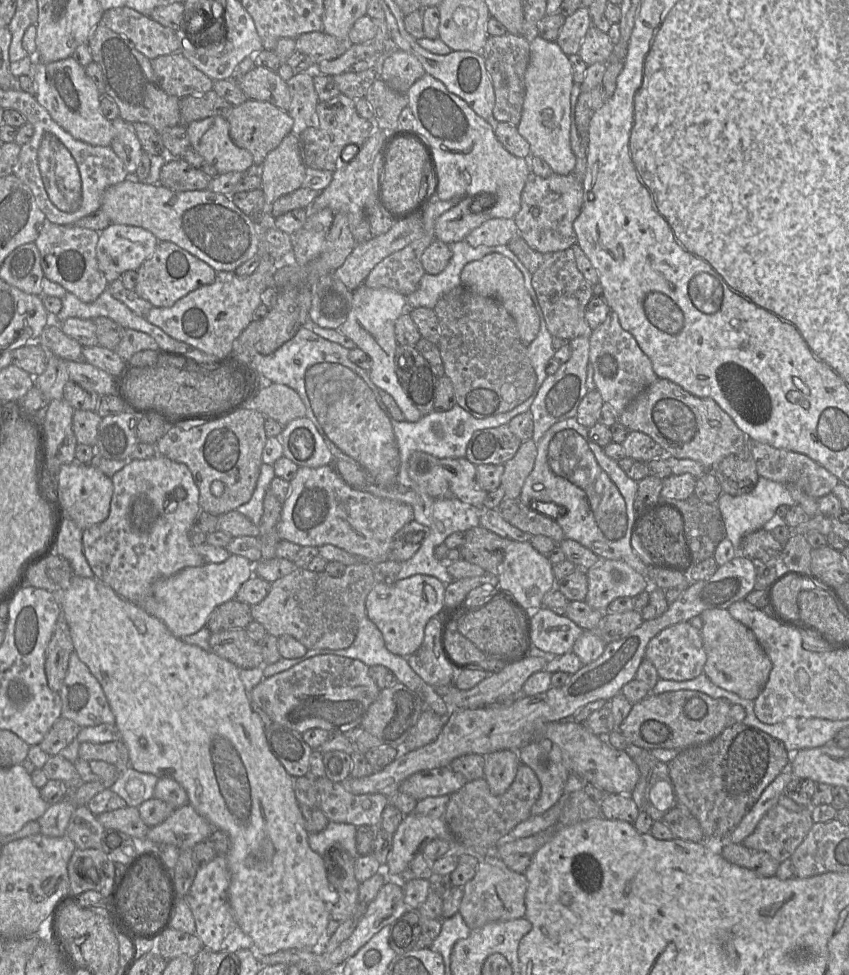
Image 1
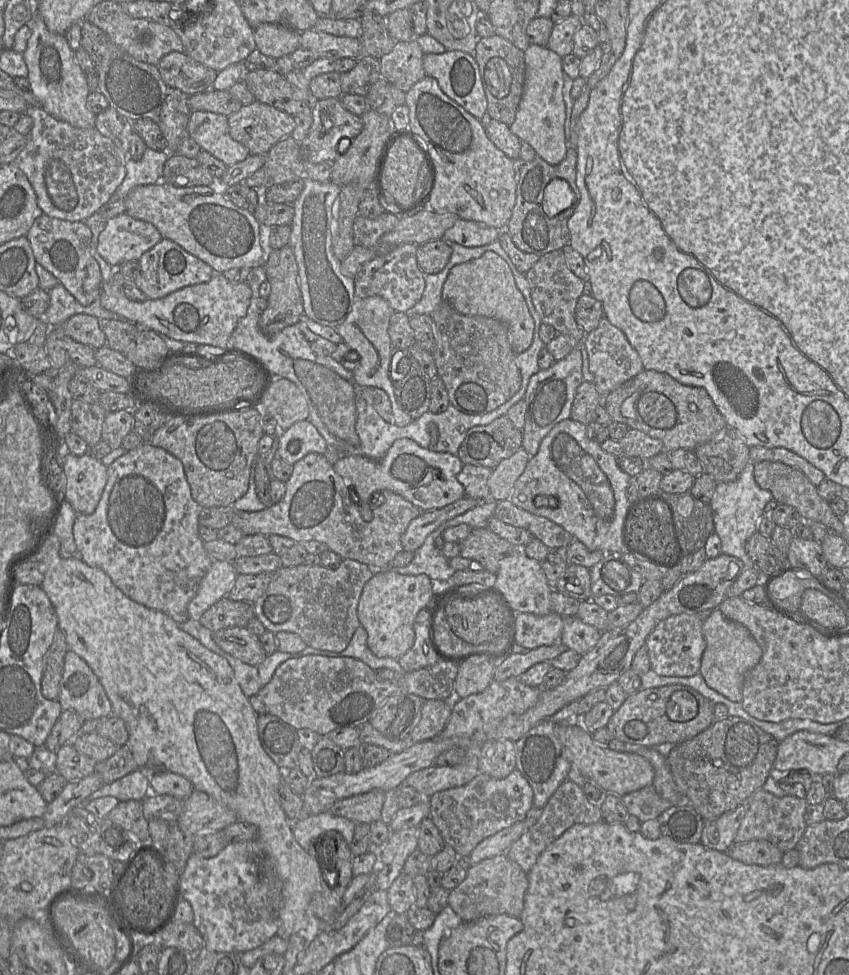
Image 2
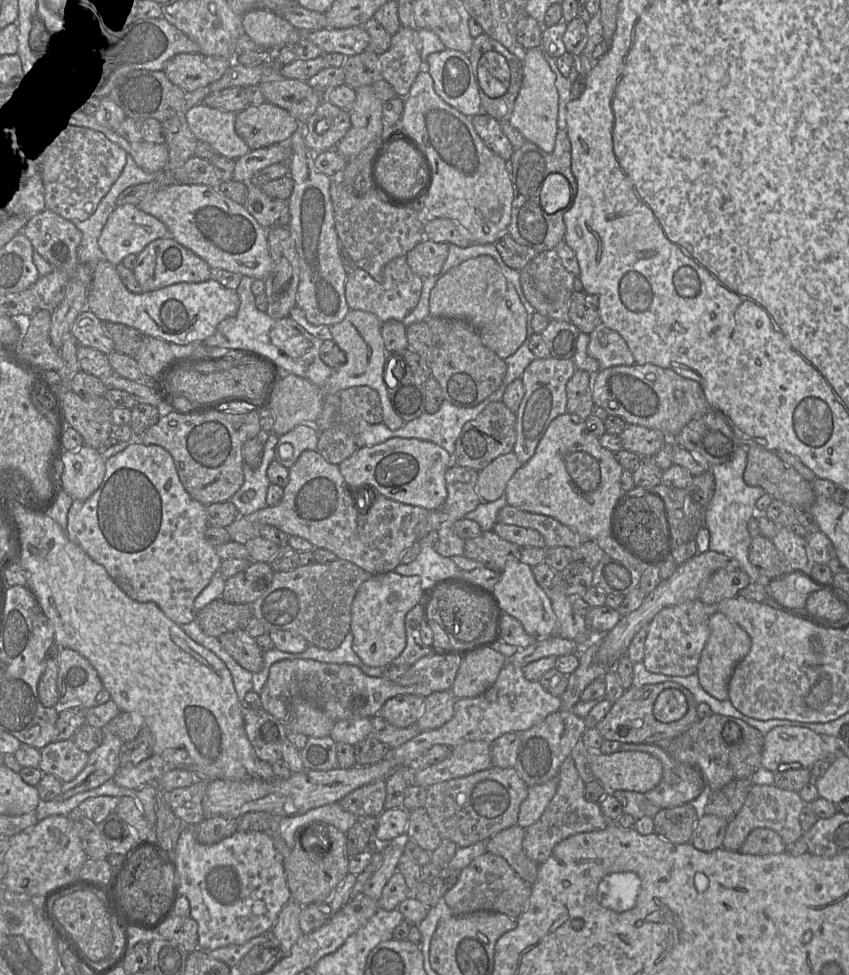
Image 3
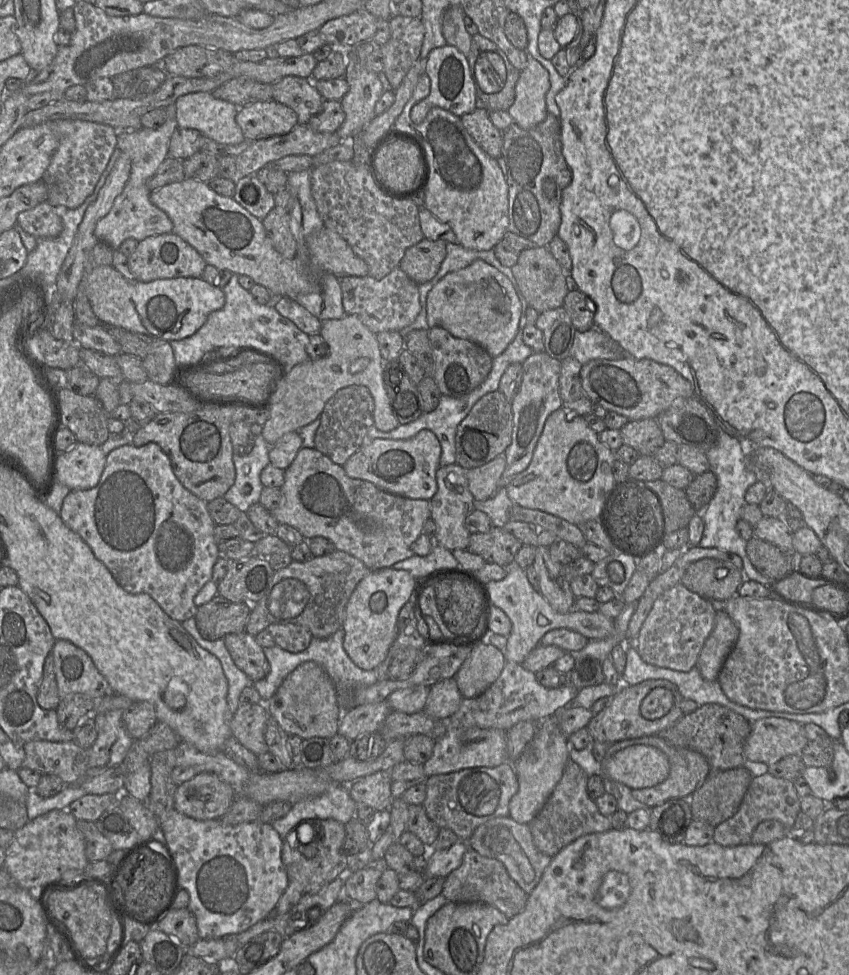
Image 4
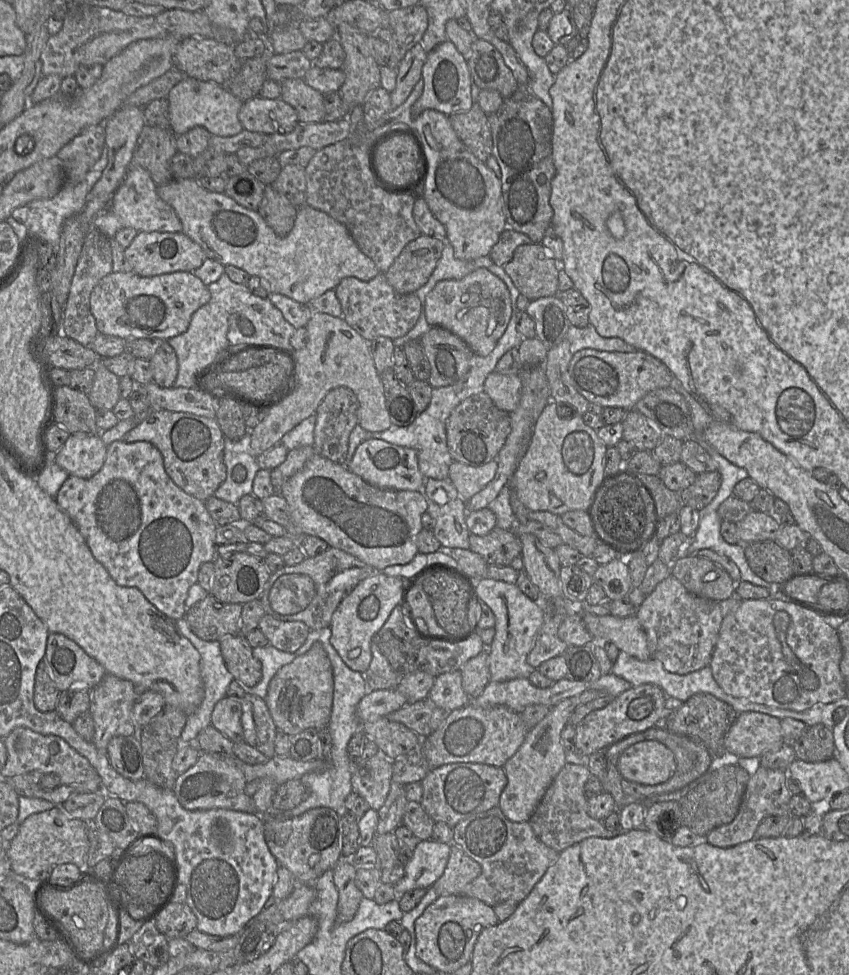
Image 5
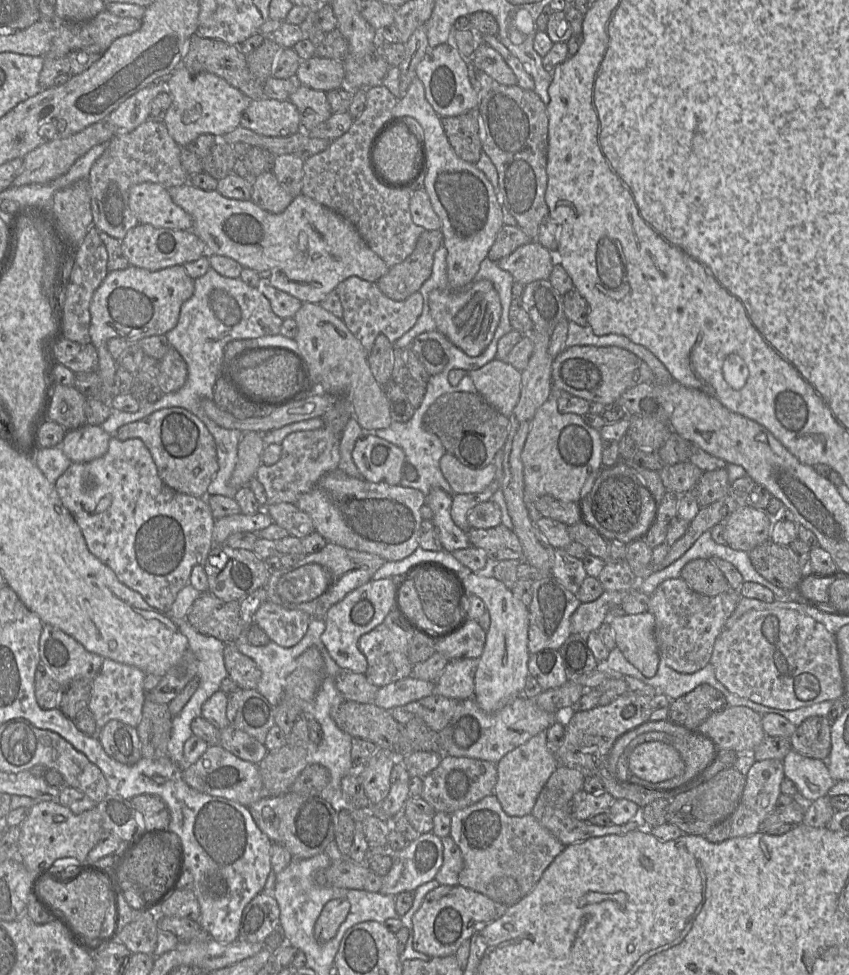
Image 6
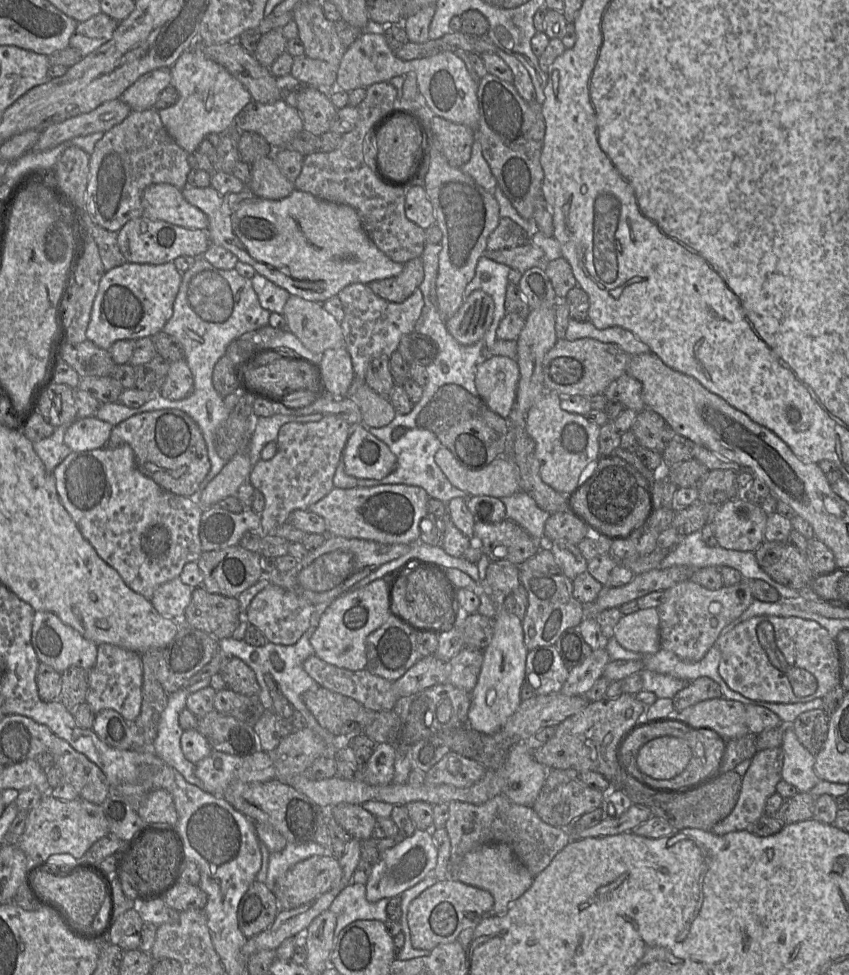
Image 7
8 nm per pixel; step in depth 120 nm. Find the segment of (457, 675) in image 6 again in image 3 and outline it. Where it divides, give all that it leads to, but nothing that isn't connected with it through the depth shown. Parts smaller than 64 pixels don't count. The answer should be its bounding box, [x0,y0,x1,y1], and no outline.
[417,690,457,731]

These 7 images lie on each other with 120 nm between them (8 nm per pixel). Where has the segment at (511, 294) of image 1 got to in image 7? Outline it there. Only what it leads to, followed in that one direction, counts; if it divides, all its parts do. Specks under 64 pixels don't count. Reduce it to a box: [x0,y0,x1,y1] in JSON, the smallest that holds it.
[445,290,495,345]

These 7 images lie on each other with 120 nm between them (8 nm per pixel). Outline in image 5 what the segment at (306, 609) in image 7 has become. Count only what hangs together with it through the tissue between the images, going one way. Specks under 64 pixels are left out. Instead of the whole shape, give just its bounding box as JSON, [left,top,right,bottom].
[258,614,311,653]

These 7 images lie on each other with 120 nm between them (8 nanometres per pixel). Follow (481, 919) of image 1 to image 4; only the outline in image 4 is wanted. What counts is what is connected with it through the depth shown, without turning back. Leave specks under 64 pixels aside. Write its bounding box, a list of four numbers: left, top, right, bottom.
[441,848,528,919]

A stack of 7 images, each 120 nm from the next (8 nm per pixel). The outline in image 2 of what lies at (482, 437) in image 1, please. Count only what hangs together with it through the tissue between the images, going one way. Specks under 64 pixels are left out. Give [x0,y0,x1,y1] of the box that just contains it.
[457,414,522,469]

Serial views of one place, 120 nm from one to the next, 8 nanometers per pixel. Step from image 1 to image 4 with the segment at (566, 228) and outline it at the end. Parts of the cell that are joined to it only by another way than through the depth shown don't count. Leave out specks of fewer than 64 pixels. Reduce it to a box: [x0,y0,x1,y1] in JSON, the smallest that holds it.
[502,114,572,247]

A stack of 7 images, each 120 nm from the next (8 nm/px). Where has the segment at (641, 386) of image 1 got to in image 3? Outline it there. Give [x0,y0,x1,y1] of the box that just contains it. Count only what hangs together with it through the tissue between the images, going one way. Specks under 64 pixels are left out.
[587,322,636,369]

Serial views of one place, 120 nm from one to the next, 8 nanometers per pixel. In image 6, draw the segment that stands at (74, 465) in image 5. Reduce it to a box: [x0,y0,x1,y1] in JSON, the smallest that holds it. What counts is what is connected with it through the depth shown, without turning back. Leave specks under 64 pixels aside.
[61,424,111,463]

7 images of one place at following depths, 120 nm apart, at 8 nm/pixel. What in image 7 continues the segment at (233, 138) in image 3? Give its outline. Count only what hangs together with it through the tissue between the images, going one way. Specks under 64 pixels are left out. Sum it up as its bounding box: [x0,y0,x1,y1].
[158,48,252,154]

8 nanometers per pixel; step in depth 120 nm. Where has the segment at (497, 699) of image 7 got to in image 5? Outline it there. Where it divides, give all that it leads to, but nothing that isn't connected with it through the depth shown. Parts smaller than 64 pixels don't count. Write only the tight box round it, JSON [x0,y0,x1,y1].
[476,577,543,681]

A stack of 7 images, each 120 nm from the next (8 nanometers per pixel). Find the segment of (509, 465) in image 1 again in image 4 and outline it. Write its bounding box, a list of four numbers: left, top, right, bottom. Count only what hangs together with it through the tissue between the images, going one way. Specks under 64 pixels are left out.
[467,454,506,502]

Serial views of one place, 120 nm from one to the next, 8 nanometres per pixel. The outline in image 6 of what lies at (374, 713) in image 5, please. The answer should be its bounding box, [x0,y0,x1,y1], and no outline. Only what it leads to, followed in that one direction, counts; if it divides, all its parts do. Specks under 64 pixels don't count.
[374,676,435,711]

